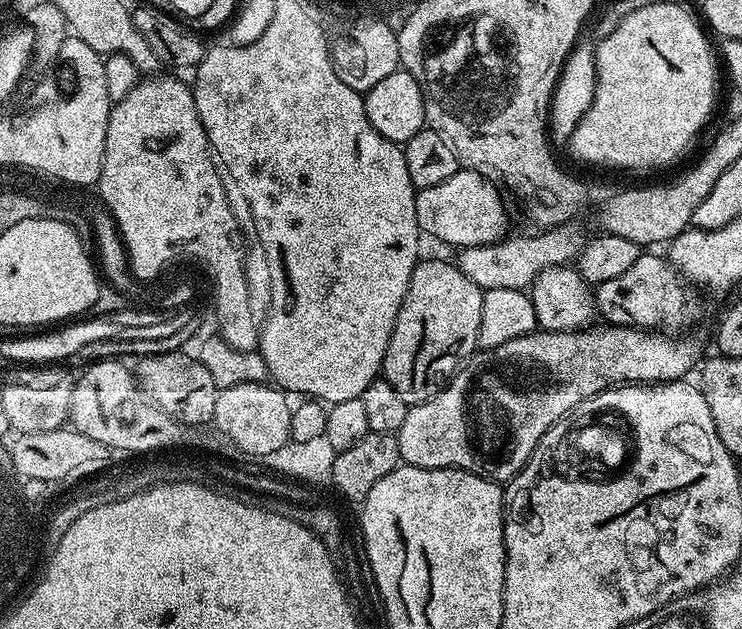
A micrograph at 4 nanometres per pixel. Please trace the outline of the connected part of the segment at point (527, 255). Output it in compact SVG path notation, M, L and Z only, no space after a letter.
M575 223L558 224L555 228L537 231L537 236L515 236L500 240L497 244L483 244L473 248L459 249L458 267L470 282L474 282L480 288L493 288L494 290L506 290L507 288L531 289L532 283L538 278L538 274L547 268L568 266L579 257L586 243L586 235L580 228L575 228Z

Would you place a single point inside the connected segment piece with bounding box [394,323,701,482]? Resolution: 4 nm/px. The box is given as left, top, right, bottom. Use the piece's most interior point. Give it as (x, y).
(487, 420)

